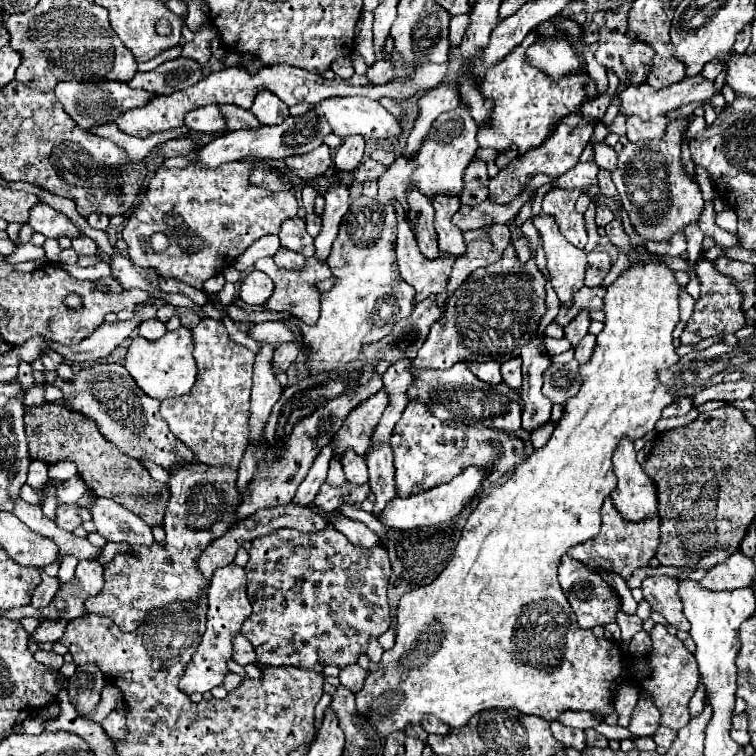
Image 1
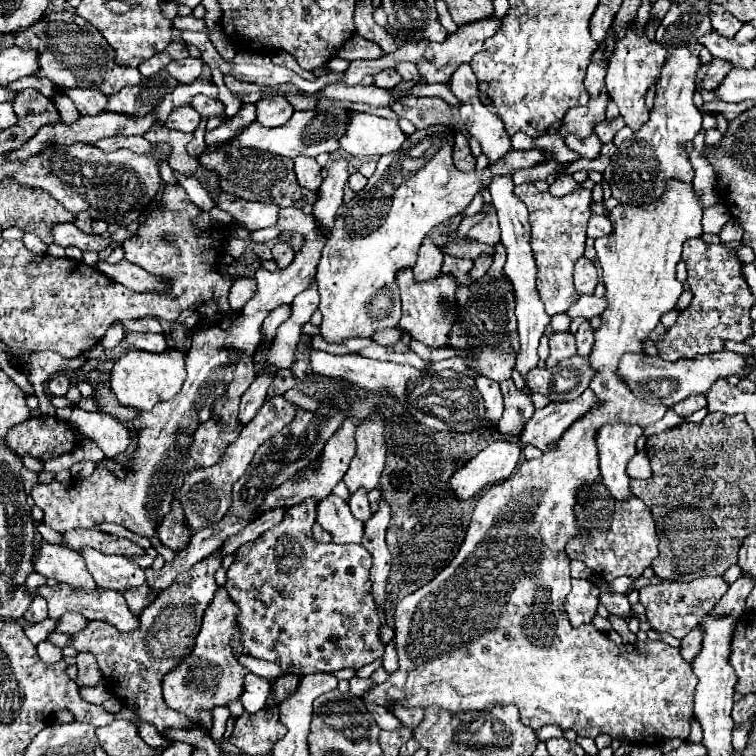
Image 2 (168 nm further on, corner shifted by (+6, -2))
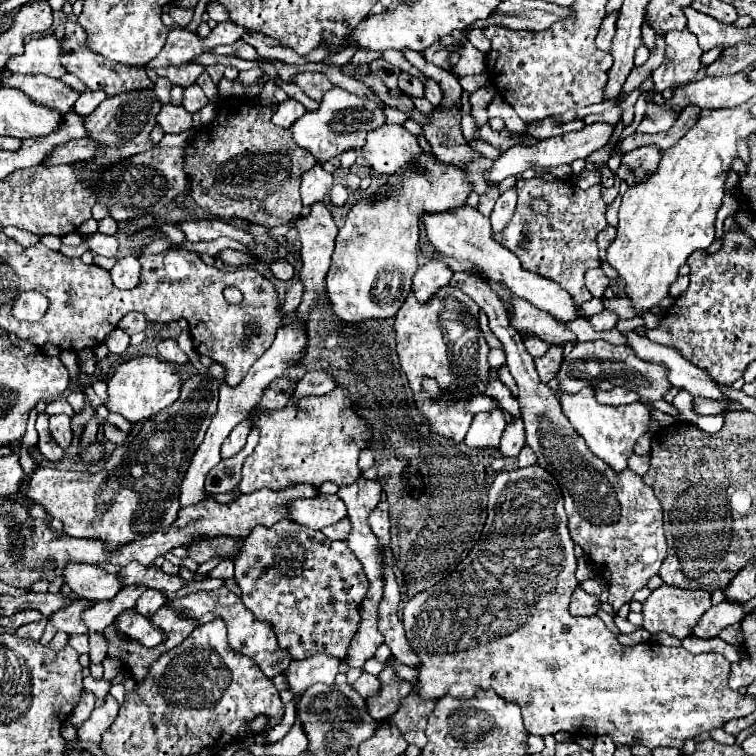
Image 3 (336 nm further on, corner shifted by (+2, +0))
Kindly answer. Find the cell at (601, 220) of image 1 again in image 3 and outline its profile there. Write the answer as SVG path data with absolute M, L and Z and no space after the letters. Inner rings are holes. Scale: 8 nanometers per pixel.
M607 227L607 229L603 229L599 235L597 235L597 245L599 245L599 249L601 251L605 251L611 243L613 243L613 239L615 239L615 227Z

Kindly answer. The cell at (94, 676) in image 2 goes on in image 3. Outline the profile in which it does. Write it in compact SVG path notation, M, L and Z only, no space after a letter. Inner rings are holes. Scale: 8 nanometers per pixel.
M89 631L89 657L91 657L91 663L101 663L107 655L107 639L105 639L105 633L103 631Z

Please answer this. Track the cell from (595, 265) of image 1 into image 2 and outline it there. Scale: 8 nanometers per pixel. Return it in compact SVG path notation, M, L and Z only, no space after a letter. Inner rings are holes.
M581 257L575 263L575 289L577 293L593 293L595 285L597 285L597 267L593 261L589 261L587 257Z

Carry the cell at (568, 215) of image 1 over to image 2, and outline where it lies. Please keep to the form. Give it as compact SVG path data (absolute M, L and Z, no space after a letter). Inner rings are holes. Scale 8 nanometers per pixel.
M523 183L515 187L515 195L519 195L529 209L531 247L537 261L537 289L541 301L549 315L565 313L571 307L571 303L579 299L579 293L573 287L573 267L585 249L585 229L591 217L591 191L579 187L569 195L557 199L551 197L547 191L537 191L533 183Z

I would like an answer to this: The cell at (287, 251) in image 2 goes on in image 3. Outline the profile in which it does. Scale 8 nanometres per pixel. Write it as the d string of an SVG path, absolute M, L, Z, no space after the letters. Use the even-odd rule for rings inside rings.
M275 259L271 263L271 273L275 279L281 279L281 281L291 281L293 275L295 275L295 269L285 261L285 259Z

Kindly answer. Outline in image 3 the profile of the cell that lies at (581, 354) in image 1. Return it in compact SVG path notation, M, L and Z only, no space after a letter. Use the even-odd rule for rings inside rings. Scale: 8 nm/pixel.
M605 309L605 311L597 313L597 315L593 315L589 321L591 321L591 325L593 325L597 331L609 331L609 329L615 329L619 317L617 317L613 311Z

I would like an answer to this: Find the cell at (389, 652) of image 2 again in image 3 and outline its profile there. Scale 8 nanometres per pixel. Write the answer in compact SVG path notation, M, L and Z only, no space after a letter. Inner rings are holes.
M391 657L391 659L393 659L393 663L395 663L395 673L397 673L401 679L413 683L413 681L419 677L419 671L417 671L417 669L411 669L411 667L407 667L407 665L401 665L395 657Z

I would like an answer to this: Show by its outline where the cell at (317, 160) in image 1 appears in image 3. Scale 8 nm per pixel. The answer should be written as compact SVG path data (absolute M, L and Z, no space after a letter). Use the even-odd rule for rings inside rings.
M319 163L303 173L303 179L301 179L301 201L303 205L311 207L313 203L319 203L325 199L325 195L331 191L333 187L333 175L327 173Z

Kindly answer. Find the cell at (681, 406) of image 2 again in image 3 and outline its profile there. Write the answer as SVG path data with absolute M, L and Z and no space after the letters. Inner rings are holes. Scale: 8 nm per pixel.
M695 399L695 411L699 415L719 415L729 411L729 401L715 401L715 399Z

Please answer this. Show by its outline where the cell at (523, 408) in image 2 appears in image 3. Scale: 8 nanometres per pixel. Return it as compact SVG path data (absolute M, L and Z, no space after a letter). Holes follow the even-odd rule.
M513 419L513 423L509 423L505 427L505 433L501 437L501 455L503 457L517 457L519 451L525 445L525 431L523 431L523 423L521 419Z

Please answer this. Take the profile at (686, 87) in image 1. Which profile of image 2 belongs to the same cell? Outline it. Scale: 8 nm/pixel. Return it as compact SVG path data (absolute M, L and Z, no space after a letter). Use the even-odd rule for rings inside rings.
M713 59L711 63L703 65L699 71L697 71L697 87L701 91L713 91L717 89L723 79L727 77L727 73L731 71L733 67L727 65L727 61L719 61L719 59Z

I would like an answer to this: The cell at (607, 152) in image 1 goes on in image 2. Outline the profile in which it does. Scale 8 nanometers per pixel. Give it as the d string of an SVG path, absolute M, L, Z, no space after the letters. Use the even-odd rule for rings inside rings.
M595 133L591 137L583 139L583 141L579 141L577 137L567 137L565 145L571 151L575 151L579 157L583 157L583 159L597 159L601 155L601 147L603 147L601 141L599 141L599 137Z

